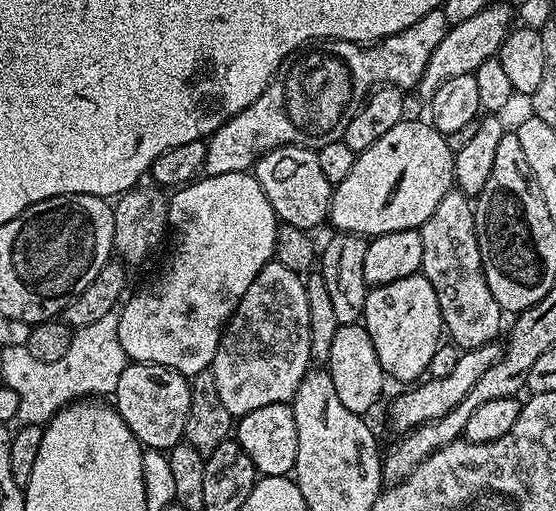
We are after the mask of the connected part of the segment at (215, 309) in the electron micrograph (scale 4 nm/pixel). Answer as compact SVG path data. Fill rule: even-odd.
M235 171L234 173L222 173L221 175L204 175L179 188L173 195L176 196L171 196L171 198L168 199L168 225L171 234L173 236L176 234L176 248L172 251L172 260L169 261L168 268L166 268L153 283L146 284L141 291L134 292L135 290L133 290L131 294L127 296L126 302L119 308L118 341L122 341L122 349L128 354L131 362L166 365L178 373L193 377L211 368L212 362L214 361L214 353L218 349L220 332L224 330L225 323L228 322L228 318L234 313L238 301L242 301L246 289L250 289L250 281L254 281L254 277L258 277L258 273L266 264L273 262L276 253L276 229L278 220L274 209L270 205L270 201L266 197L266 193L262 193L262 185L257 181L255 174L249 173L248 171ZM208 215L214 217L216 215L244 215L244 219L240 219L240 223L236 223L236 219L224 219L224 223L220 223L220 219L216 219L216 223L208 223Z

